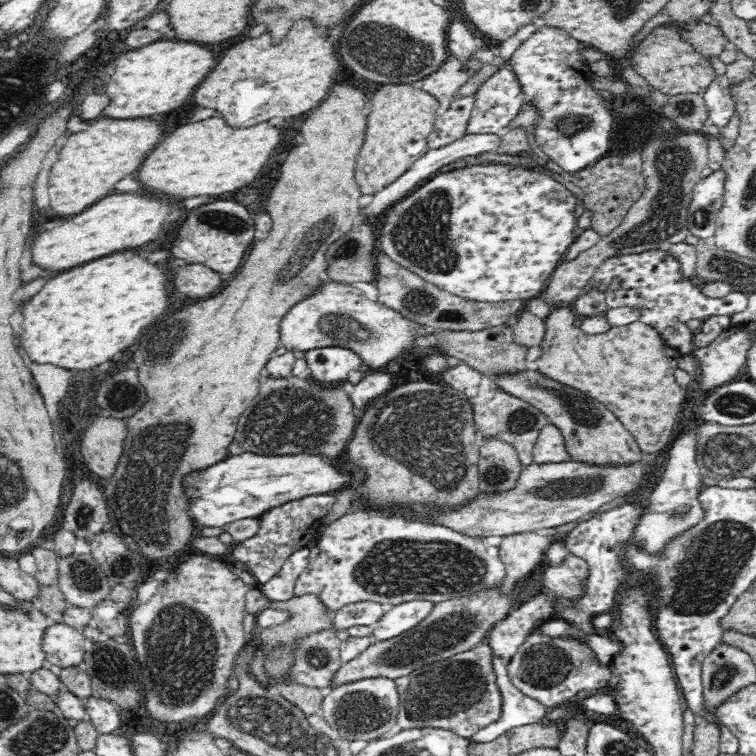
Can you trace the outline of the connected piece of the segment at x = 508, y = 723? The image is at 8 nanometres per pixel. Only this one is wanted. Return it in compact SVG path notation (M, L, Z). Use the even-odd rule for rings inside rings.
M492 654L492 667L494 667L494 674L496 675L496 683L498 683L498 689L502 693L502 715L500 719L497 719L497 722L486 726L486 728L478 730L477 734L470 737L469 740L472 742L478 743L492 743L495 738L500 737L501 735L510 732L511 730L517 729L518 727L541 723L542 725L549 725L553 722L562 721L565 718L571 717L575 711L580 707L582 698L586 698L591 692L590 690L582 690L578 692L573 701L567 704L561 704L560 706L554 707L551 710L544 707L538 702L538 700L530 698L528 695L522 693L518 687L514 686L514 683L510 681L507 673L507 660L502 660L498 658L495 654Z

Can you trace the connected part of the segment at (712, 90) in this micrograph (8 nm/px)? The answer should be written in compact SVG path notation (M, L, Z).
M718 75L702 94L708 109L708 123L718 128L724 128L736 110L731 86L731 82L725 75Z

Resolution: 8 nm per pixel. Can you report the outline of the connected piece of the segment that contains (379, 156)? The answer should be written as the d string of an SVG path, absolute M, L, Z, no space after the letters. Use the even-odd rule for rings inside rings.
M400 84L382 86L372 96L372 110L368 114L366 142L358 154L356 180L362 194L368 198L392 184L429 149L428 138L434 121L441 111L439 100L419 85Z

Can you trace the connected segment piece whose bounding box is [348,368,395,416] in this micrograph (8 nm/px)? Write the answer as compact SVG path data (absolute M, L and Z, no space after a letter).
M368 370L363 378L355 385L349 385L351 390L350 402L354 405L353 412L356 416L364 414L364 408L370 400L374 400L376 396L388 392L392 389L392 381L394 375L388 374L386 370Z

